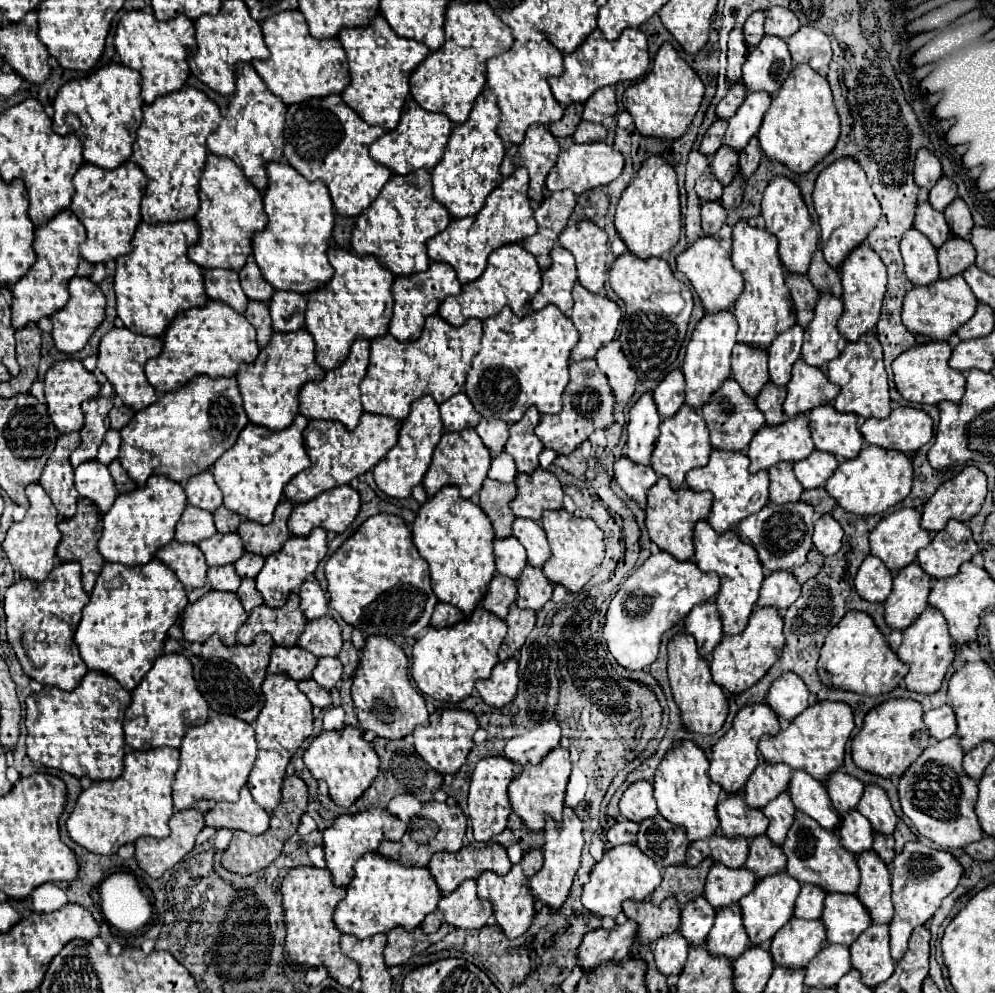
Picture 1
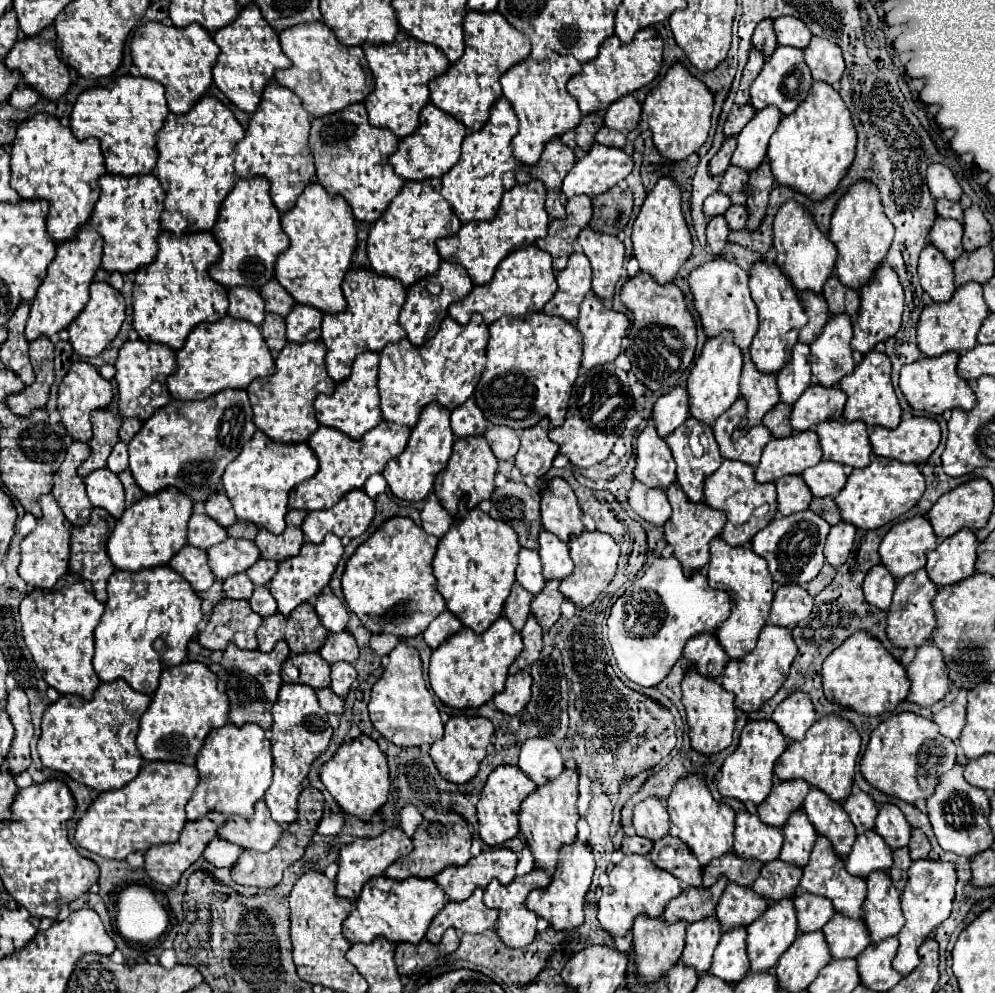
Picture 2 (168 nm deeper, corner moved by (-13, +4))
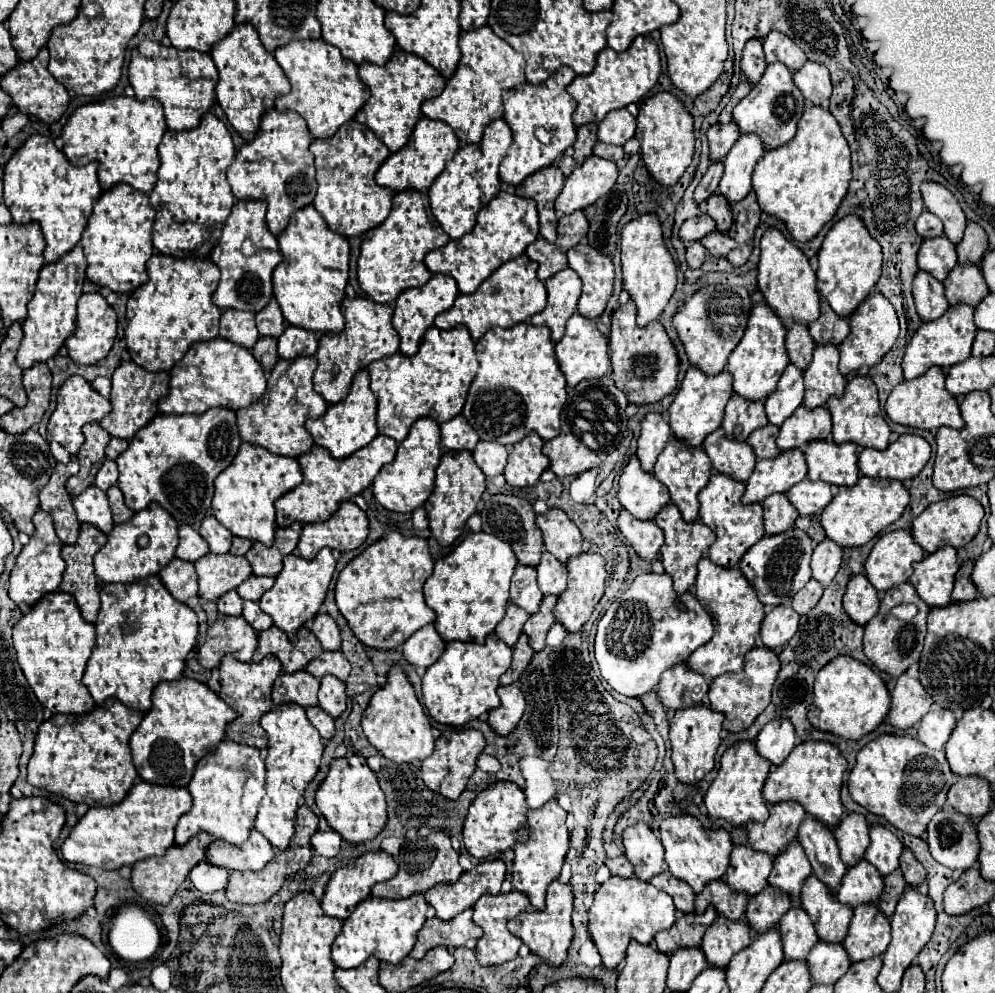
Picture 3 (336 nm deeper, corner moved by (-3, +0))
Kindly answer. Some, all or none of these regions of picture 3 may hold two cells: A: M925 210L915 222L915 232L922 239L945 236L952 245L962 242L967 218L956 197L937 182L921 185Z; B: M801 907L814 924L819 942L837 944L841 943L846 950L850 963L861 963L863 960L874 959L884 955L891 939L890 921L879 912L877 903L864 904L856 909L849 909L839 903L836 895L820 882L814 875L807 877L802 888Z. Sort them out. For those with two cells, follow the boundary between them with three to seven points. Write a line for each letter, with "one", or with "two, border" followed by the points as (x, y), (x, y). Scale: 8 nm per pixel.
A: two, border (925, 210), (927, 209), (933, 213), (942, 222), (943, 235)
B: two, border (853, 909), (848, 929), (841, 943)

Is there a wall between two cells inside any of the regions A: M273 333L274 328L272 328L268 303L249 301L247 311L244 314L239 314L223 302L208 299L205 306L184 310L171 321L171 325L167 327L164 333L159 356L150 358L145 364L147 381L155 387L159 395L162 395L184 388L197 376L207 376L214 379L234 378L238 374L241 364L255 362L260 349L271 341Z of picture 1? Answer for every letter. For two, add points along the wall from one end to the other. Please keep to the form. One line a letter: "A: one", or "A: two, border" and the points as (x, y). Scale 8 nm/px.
A: two, border (244, 314), (244, 317), (255, 331), (256, 344), (260, 348)

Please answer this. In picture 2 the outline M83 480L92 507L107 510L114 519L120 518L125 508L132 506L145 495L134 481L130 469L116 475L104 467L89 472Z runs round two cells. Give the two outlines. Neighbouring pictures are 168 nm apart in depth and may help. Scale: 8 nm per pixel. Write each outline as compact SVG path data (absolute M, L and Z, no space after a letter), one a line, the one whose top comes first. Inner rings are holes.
M104 467L89 472L83 480L92 507L107 510L114 519L122 516L127 507L125 491L119 475Z
M130 469L124 470L120 475L120 483L123 484L125 491L125 503L126 507L132 506L135 502L142 499L145 495L142 488L136 484L132 471Z

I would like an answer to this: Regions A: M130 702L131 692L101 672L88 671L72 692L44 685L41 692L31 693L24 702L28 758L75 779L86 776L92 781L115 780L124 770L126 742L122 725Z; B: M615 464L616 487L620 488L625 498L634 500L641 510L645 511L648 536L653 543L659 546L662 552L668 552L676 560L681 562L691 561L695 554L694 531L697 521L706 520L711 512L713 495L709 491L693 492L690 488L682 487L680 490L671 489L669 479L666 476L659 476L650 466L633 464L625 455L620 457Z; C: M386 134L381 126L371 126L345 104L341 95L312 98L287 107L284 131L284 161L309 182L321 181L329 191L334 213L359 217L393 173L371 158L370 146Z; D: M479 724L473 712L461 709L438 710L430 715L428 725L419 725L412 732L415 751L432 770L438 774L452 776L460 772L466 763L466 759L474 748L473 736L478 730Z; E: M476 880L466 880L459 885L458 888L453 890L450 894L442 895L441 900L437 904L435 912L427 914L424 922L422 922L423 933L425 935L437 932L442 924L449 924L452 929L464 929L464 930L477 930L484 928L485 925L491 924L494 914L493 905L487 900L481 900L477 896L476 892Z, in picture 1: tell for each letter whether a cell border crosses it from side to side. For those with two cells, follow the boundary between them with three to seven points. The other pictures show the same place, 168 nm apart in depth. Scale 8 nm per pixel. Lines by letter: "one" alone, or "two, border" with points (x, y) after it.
A: one
B: two, border (659, 476), (647, 490), (645, 510)
C: one
D: one
E: one

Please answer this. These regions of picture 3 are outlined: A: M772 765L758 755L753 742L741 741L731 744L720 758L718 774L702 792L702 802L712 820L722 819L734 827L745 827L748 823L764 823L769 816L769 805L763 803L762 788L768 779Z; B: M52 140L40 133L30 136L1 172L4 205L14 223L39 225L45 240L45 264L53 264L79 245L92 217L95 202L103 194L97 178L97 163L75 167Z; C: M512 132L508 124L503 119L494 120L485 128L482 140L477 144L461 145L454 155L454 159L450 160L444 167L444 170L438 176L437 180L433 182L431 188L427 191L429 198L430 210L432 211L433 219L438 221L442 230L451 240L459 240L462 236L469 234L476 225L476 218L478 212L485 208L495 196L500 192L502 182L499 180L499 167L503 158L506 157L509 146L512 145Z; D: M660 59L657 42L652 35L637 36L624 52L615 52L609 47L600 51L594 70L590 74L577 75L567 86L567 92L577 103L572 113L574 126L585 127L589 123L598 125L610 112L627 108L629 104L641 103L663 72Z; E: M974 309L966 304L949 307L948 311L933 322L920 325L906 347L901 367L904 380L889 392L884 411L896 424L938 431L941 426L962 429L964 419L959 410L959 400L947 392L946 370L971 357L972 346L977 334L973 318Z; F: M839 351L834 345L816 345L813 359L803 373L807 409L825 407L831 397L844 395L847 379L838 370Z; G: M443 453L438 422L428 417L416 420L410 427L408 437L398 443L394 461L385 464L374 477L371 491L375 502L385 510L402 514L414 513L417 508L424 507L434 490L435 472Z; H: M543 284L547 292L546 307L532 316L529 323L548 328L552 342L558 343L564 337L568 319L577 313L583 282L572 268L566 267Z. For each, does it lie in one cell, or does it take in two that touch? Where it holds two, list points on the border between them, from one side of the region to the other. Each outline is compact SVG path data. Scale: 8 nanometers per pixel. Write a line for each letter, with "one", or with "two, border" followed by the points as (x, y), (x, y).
A: one
B: one
C: one
D: one
E: two, border (945, 370), (941, 367), (933, 366), (913, 379), (904, 380)
F: one
G: one
H: one

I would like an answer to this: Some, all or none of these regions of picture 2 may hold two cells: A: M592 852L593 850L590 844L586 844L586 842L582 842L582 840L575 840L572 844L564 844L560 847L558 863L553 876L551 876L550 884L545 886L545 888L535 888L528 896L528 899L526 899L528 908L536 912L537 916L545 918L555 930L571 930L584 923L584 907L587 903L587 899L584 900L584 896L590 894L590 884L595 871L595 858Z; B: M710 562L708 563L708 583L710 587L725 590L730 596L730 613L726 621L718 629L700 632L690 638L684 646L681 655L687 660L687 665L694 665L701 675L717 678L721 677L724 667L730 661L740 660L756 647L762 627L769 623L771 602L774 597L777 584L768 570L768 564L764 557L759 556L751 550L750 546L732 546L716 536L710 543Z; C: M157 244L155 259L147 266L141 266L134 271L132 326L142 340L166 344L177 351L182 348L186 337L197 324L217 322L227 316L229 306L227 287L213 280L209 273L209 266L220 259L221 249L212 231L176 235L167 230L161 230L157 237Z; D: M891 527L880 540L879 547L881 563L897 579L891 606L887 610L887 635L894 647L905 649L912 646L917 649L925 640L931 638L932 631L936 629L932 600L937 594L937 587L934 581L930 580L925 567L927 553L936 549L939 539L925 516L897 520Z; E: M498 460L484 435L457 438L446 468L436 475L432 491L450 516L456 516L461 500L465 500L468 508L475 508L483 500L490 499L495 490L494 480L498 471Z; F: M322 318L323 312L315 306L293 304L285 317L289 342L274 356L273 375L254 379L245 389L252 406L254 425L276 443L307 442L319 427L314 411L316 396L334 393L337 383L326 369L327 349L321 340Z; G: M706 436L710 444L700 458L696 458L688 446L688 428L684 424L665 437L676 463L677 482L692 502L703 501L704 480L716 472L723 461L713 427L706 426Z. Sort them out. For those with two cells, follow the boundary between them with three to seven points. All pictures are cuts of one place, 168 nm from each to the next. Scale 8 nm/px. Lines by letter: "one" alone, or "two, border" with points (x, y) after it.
A: one
B: two, border (717, 629), (717, 639), (731, 658)
C: one
D: two, border (924, 568), (921, 567), (897, 579)
E: one
F: two, border (320, 339), (304, 341), (289, 342)
G: one

